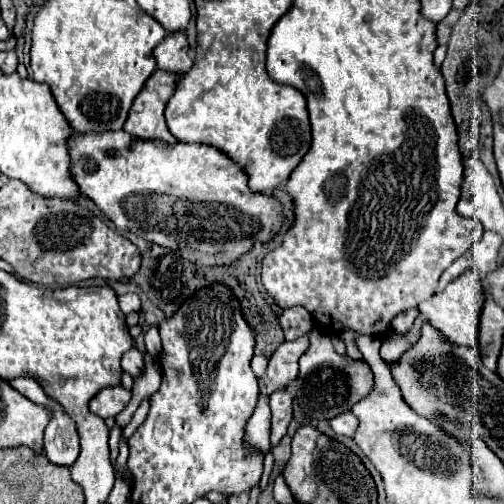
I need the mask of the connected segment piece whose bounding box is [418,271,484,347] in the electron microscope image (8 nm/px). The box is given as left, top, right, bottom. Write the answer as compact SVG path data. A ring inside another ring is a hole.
M468 271L462 277L458 277L456 281L452 281L440 295L422 301L418 305L418 309L422 315L426 315L432 321L434 327L438 327L446 335L448 341L476 347L476 343L478 343L478 317L482 311L482 301L484 301L484 295L480 289L478 275L476 275L476 271Z

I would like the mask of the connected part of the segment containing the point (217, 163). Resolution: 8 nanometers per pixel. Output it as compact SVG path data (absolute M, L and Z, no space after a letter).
M110 131L110 133L86 133L86 135L74 135L70 139L70 157L72 157L72 177L74 181L80 185L80 191L90 197L100 209L102 213L118 227L118 229L126 229L132 231L136 235L140 235L142 239L162 245L166 249L178 251L182 255L182 259L192 261L194 265L208 265L208 267L228 267L232 263L236 263L242 255L246 255L256 241L266 243L270 241L284 225L284 213L282 213L282 203L274 197L274 195L266 195L266 193L254 193L248 187L248 175L246 171L234 161L230 159L226 153L210 147L210 145L200 145L200 143L174 143L174 145L166 145L160 141L142 141L142 139L132 139L132 135L124 133L124 131Z

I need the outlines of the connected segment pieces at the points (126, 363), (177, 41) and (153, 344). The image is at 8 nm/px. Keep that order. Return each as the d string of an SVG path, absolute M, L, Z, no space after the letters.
M132 349L132 351L124 353L124 357L122 357L122 369L126 373L130 373L134 379L140 377L142 371L144 371L144 357L142 357L142 353L138 349Z
M184 33L166 35L166 39L154 49L154 59L160 71L174 73L176 77L182 77L194 65L188 55L188 41Z
M150 327L144 333L144 343L147 352L154 358L157 358L162 350L162 342L157 327Z

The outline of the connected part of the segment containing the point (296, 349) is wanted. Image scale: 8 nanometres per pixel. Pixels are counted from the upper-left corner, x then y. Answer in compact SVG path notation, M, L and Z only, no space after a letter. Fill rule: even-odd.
M308 335L298 337L296 341L284 341L272 355L268 371L260 377L260 393L272 395L276 389L288 387L298 377L298 359L308 347Z

